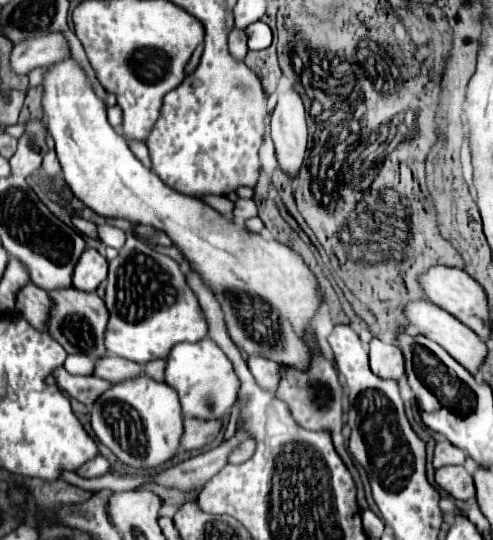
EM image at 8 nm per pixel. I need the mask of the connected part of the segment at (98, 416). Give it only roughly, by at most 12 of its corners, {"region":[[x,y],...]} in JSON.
{"region":[[138,376],[92,406],[92,430],[140,472],[172,460],[178,392]]}

